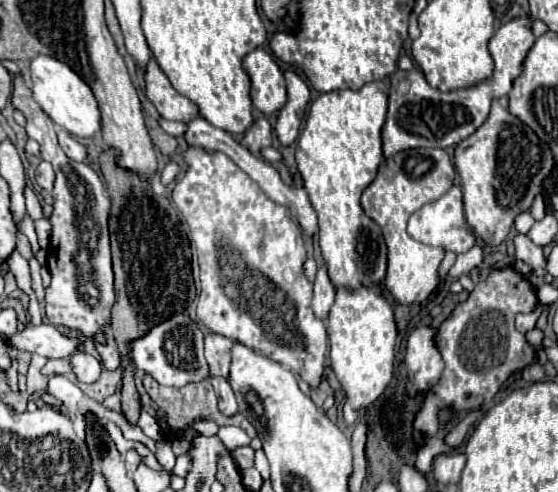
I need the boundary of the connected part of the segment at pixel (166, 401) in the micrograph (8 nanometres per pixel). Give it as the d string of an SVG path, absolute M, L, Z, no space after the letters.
M150 375L144 377L144 387L148 391L148 395L152 397L152 401L156 405L160 405L164 411L166 411L166 423L172 427L172 429L184 429L188 427L190 421L194 419L212 419L216 421L218 425L238 425L242 427L250 437L256 437L256 429L254 425L244 417L244 415L238 415L238 419L234 417L226 417L218 411L216 407L216 393L214 393L214 387L208 379L204 381L198 381L198 383L188 383L186 387L162 387L160 383L156 383Z

